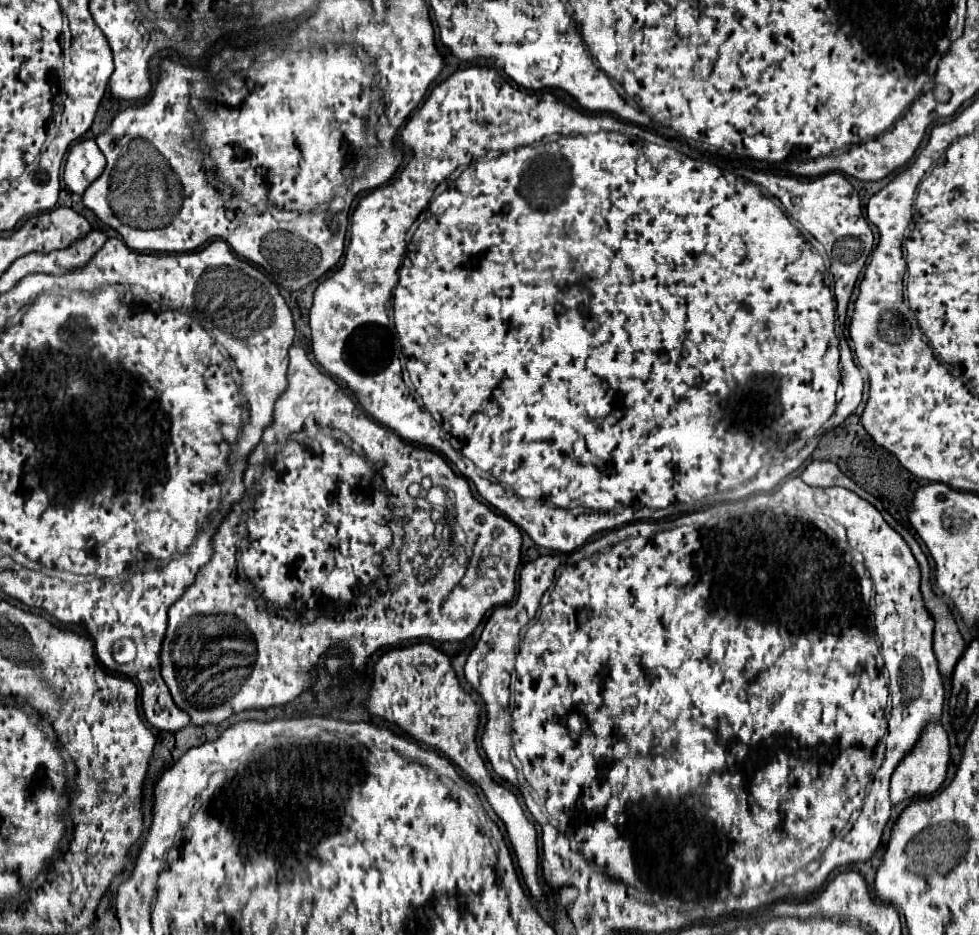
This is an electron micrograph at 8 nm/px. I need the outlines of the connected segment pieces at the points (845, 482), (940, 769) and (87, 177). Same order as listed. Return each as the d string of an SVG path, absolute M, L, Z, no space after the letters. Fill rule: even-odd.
M811 460L801 472L801 478L809 486L843 486L865 498L865 490L861 490L861 486L857 486L847 474L843 474L841 468L831 460Z
M929 722L929 726L923 728L915 748L909 754L905 754L905 758L891 776L889 789L891 802L899 804L905 798L933 794L943 784L947 766L949 766L949 736L941 726L941 722Z
M95 140L77 142L67 156L63 178L71 192L83 194L87 186L105 170L105 156L97 148Z

